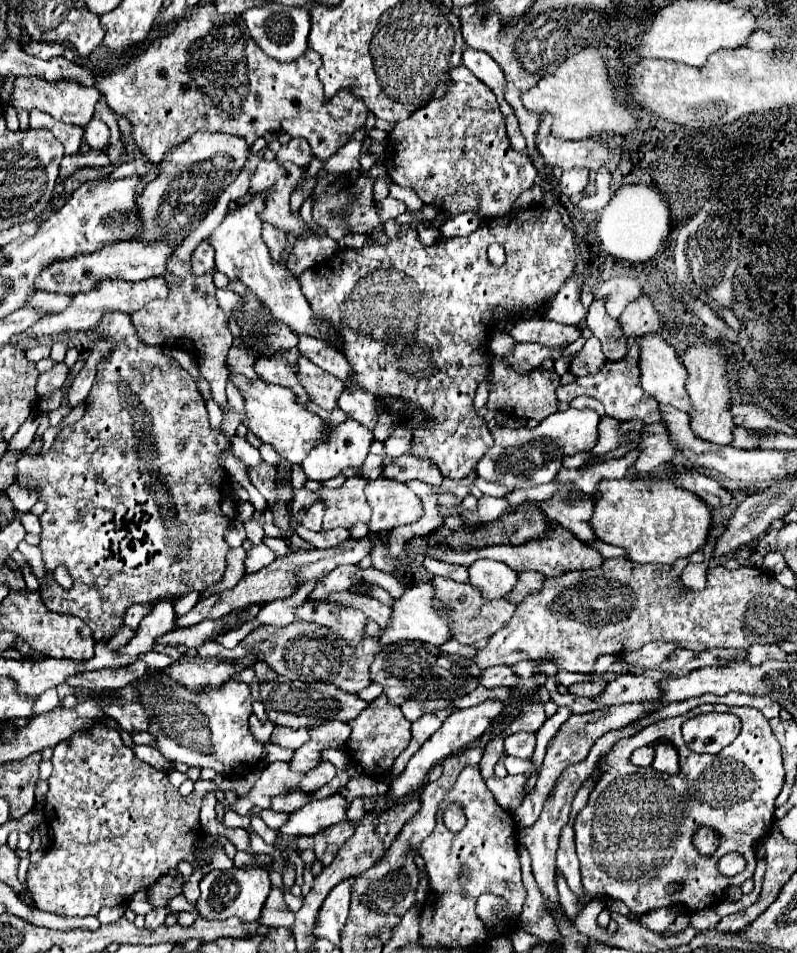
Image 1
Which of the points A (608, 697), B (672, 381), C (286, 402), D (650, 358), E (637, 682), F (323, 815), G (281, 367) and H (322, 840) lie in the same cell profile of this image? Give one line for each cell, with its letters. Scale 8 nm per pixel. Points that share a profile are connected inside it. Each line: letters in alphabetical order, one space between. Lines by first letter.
A E
B D
C
F
G
H

